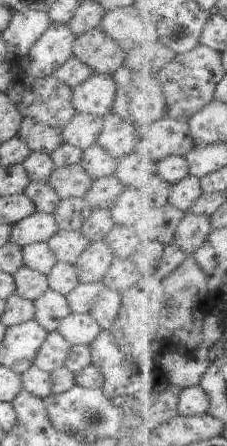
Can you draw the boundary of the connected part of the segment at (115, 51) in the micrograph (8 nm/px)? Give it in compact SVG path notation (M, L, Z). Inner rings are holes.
M90 29L77 36L72 53L78 61L86 63L94 74L113 76L115 71L124 67L127 51L100 29Z

